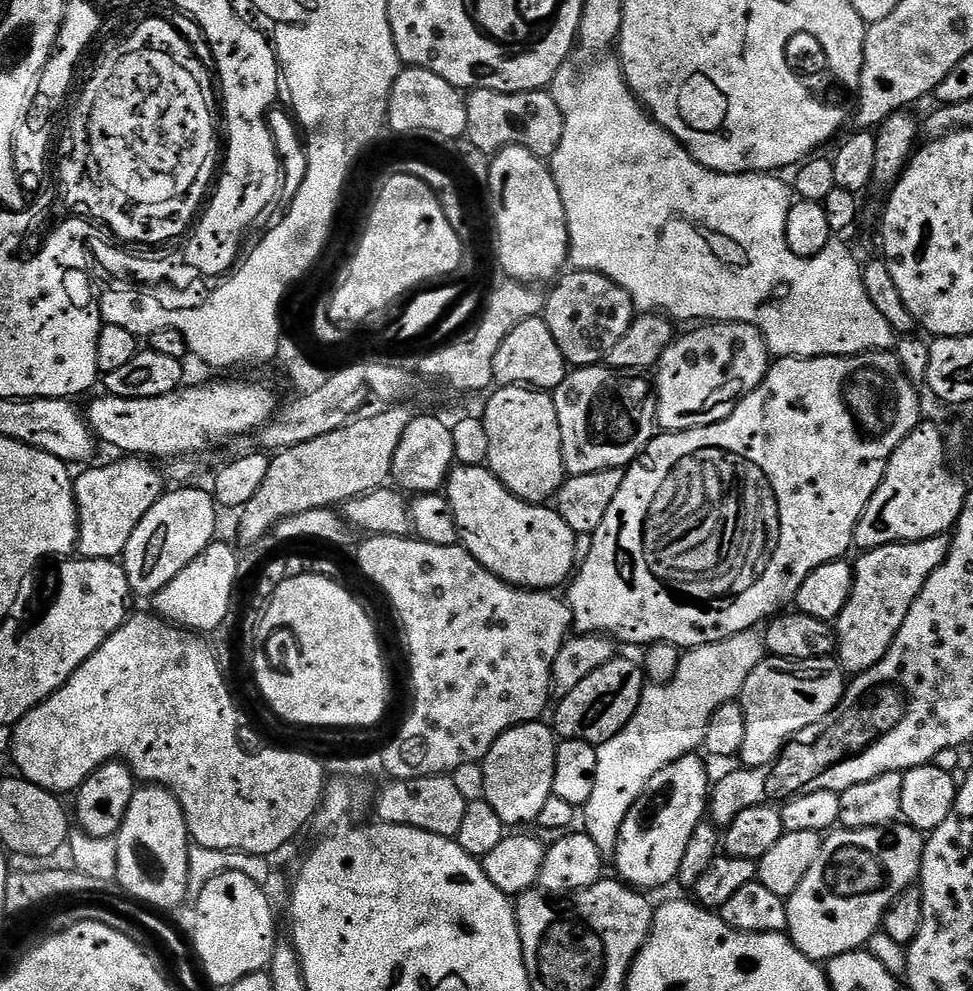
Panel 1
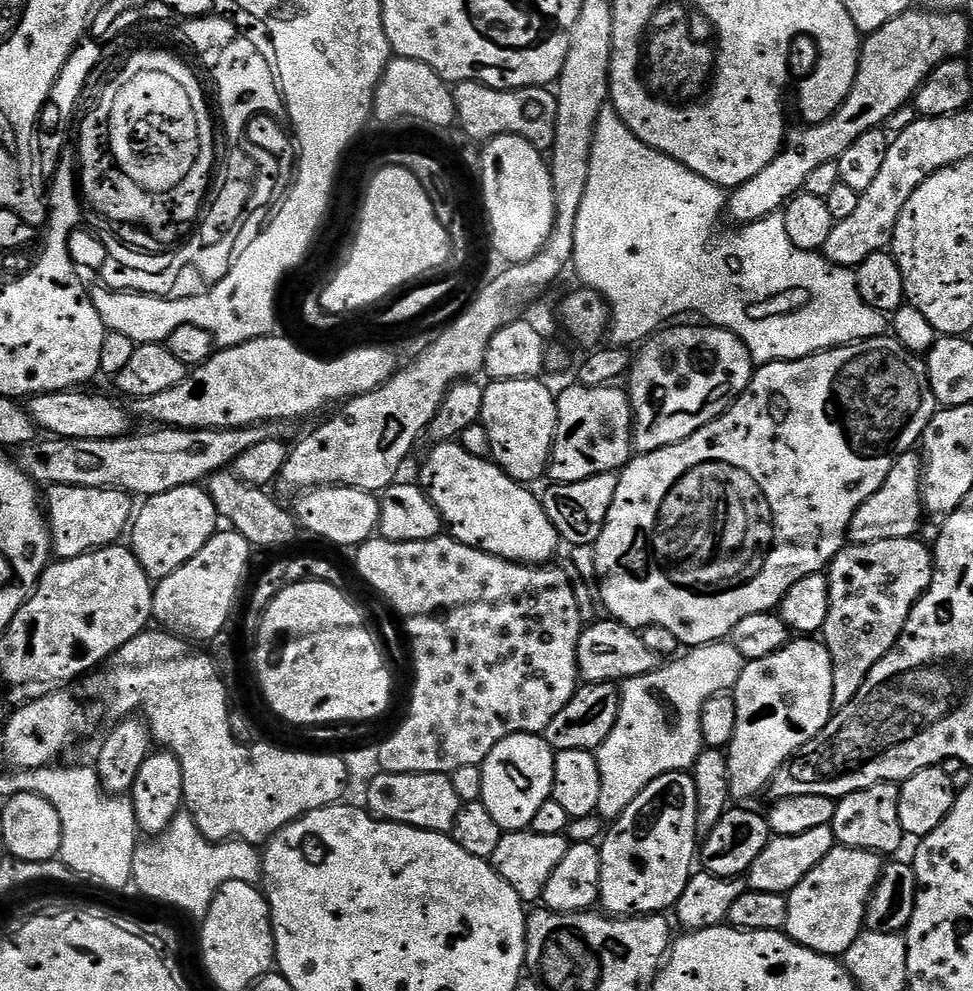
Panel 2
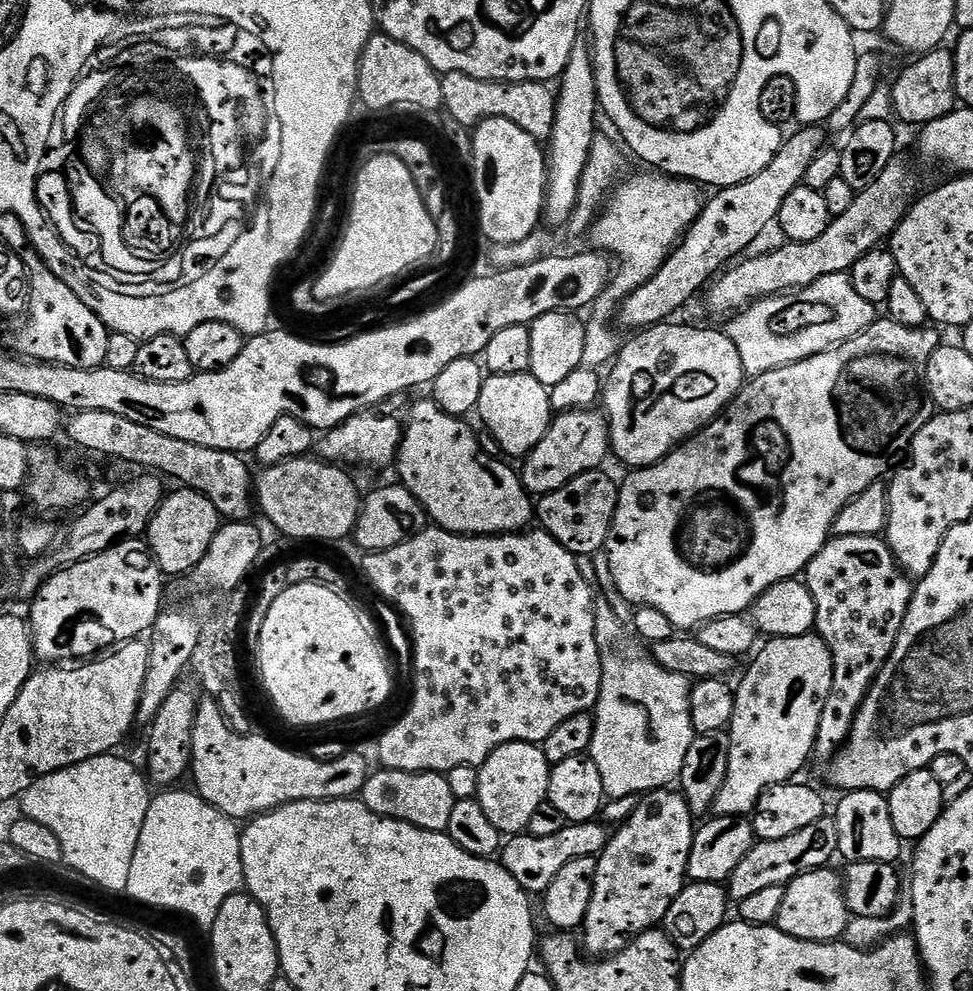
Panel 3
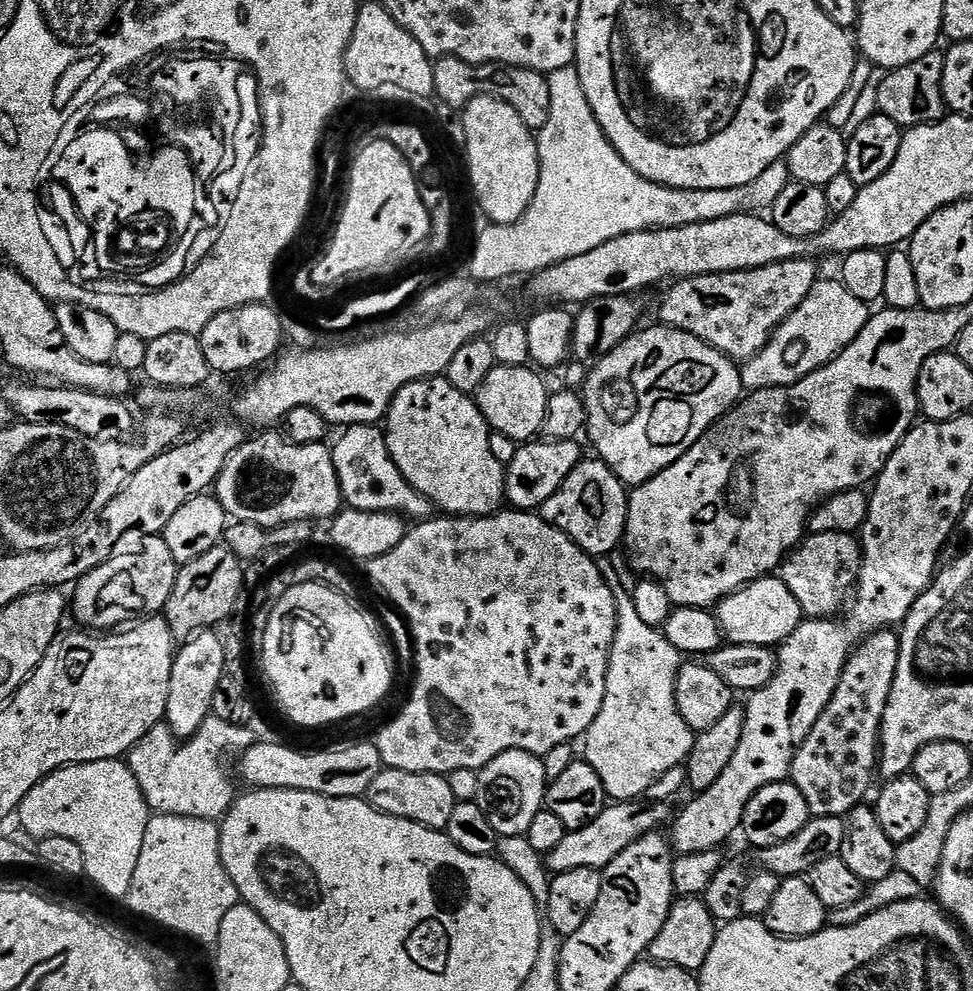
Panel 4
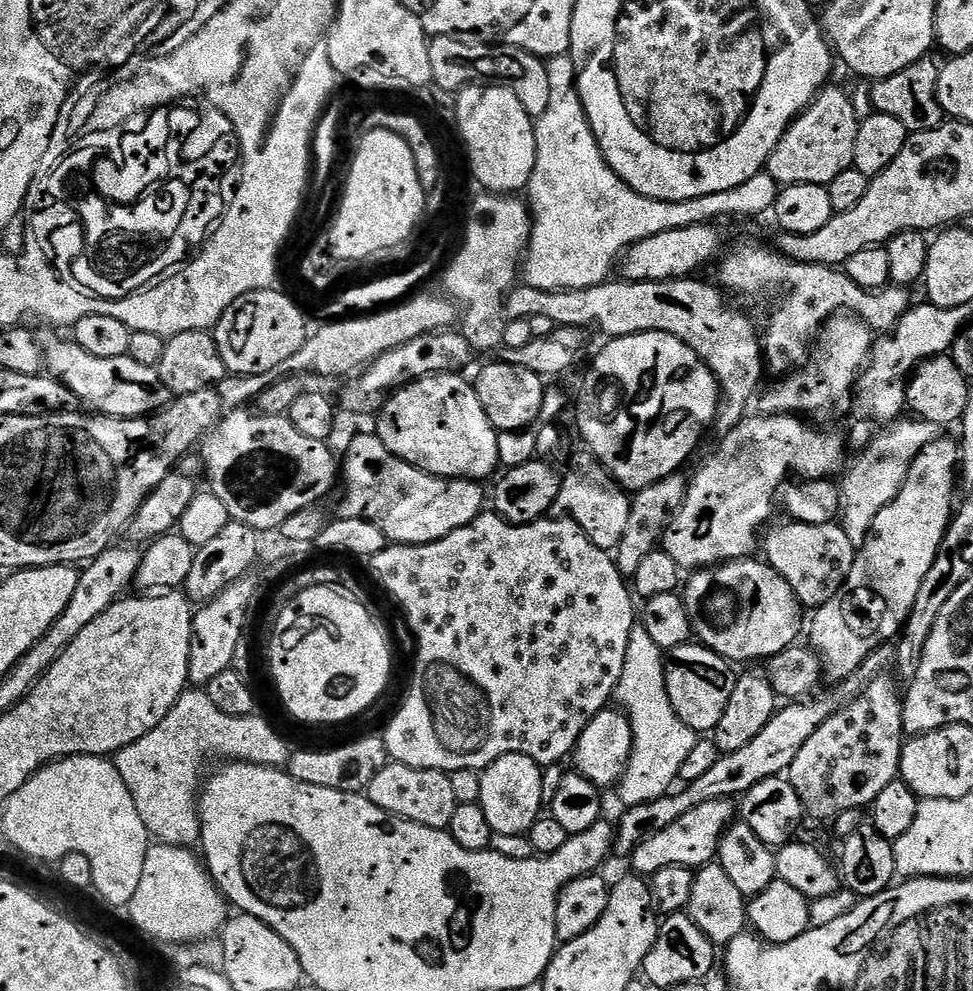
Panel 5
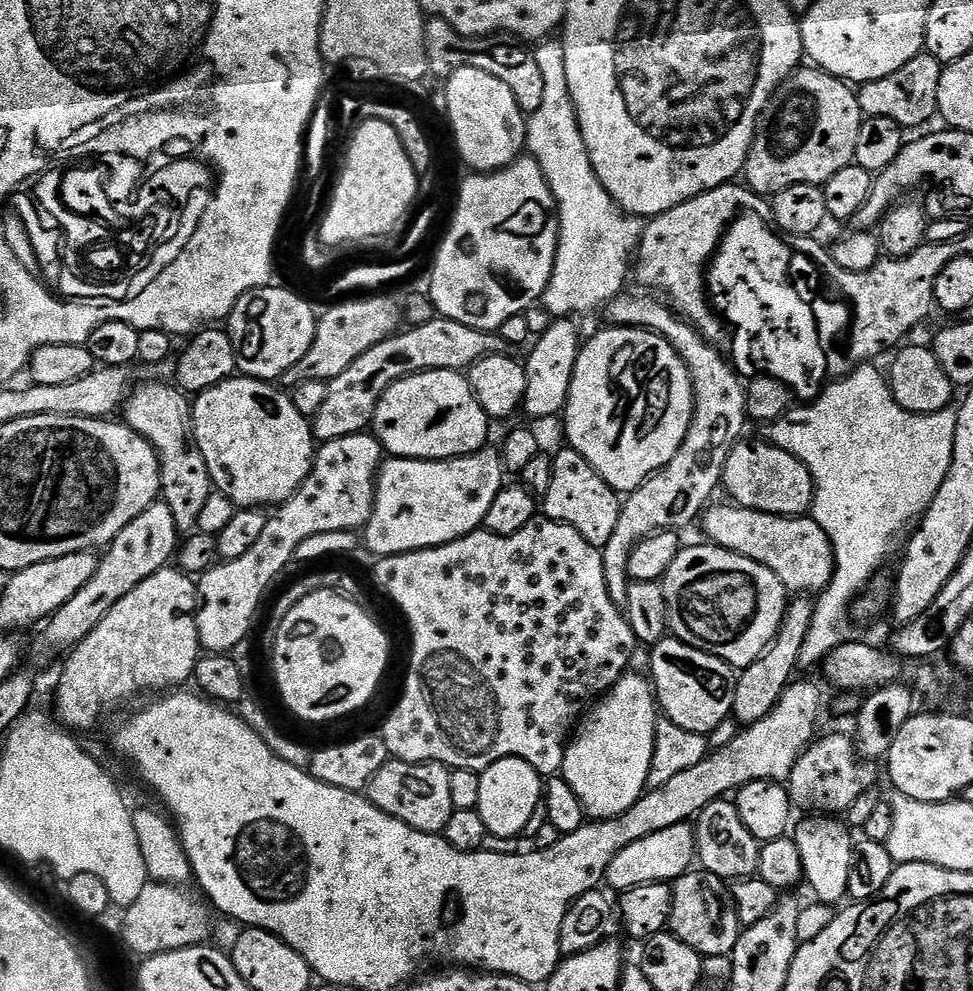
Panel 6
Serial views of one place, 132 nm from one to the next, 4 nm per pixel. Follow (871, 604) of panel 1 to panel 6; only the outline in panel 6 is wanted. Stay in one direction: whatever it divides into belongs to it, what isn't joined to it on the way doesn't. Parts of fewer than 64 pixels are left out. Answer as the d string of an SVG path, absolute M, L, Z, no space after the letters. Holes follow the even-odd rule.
M731 503L709 507L703 513L702 525L709 541L718 548L742 554L754 562L764 564L784 583L785 589L792 594L819 594L828 587L836 569L836 554L832 549L826 530L818 522L804 516L775 516L769 512L756 512L753 508L741 508ZM836 732L833 736L822 736L808 751L800 755L794 770L788 775L786 787L792 795L793 805L799 811L801 808L801 813L847 814L861 794L871 792L877 787L877 765L862 759L858 745L851 735L843 736Z

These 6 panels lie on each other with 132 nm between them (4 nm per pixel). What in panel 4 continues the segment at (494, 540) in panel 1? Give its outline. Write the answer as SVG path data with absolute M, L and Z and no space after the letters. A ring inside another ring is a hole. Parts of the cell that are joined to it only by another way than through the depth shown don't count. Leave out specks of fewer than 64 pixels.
M447 378L416 380L393 398L387 424L394 466L435 509L450 516L490 516L501 511L506 500L506 468L490 454L488 423L469 393L458 391Z

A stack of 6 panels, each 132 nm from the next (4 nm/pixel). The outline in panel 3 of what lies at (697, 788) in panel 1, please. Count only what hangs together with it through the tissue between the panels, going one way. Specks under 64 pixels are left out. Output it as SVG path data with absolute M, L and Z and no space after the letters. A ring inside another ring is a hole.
M671 787L658 788L655 792L647 793L640 802L629 814L628 821L617 832L611 833L607 846L596 861L590 910L586 910L582 925L583 947L596 958L613 956L642 933L655 929L663 921L666 910L670 910L674 898L678 898L686 883L694 835L694 817L687 802L679 791Z

